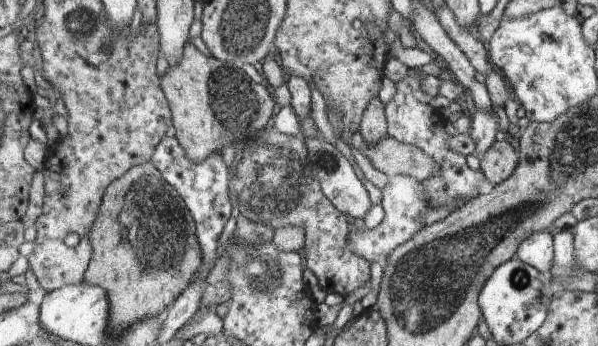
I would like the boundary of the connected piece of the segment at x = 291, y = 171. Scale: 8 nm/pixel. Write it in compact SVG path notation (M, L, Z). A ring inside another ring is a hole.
M270 123L260 137L245 145L244 157L235 168L233 190L239 199L240 217L249 218L253 222L265 222L275 231L285 225L305 227L307 235L306 248L303 252L305 266L317 277L318 284L323 291L327 291L327 294L337 293L347 297L349 293L369 282L371 262L353 253L349 243L352 227L347 221L347 215L333 205L325 195L319 177L316 177L312 169L306 138L280 133L273 123Z

